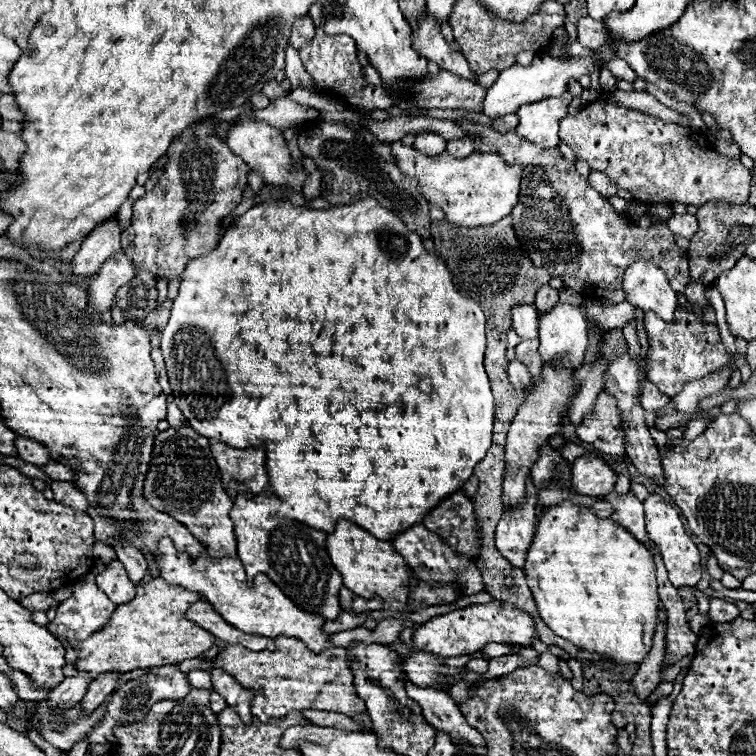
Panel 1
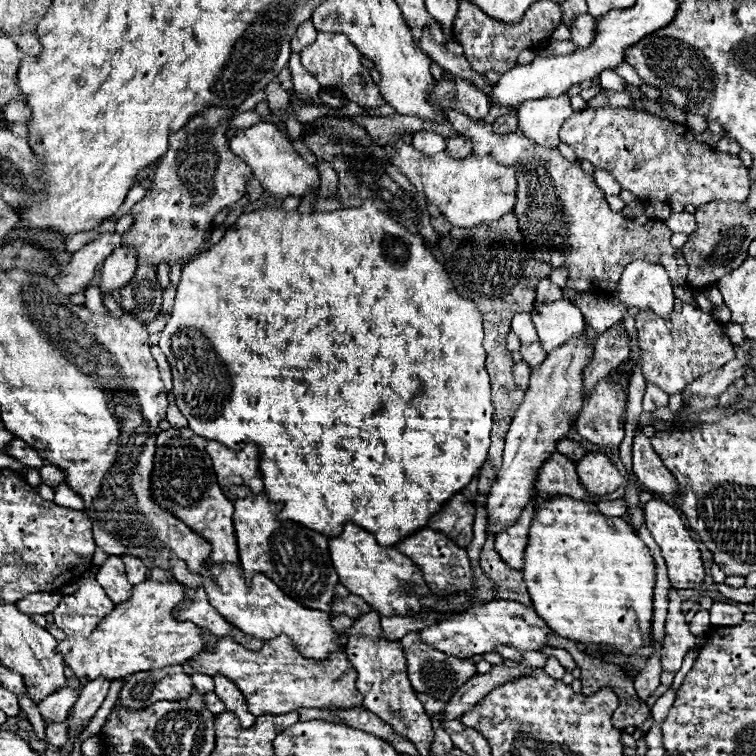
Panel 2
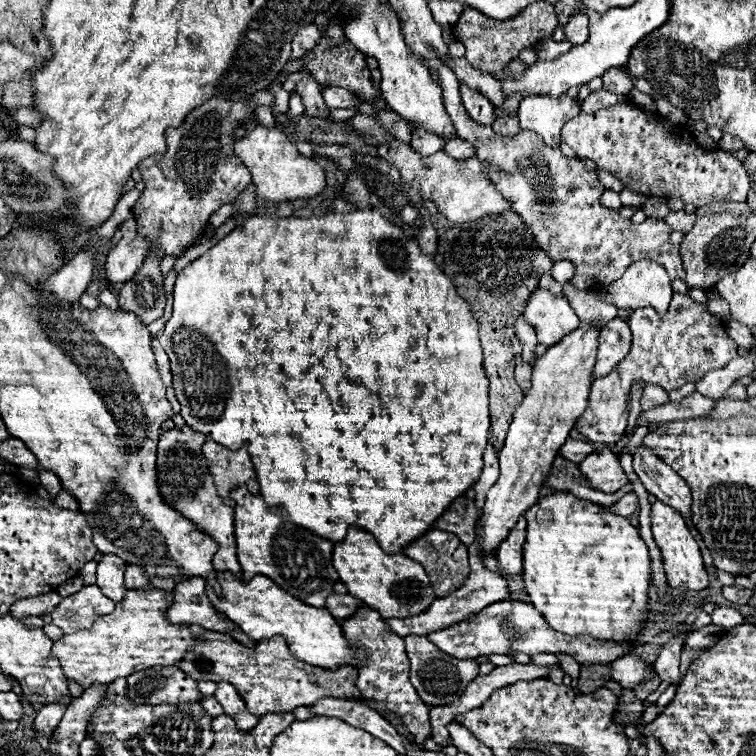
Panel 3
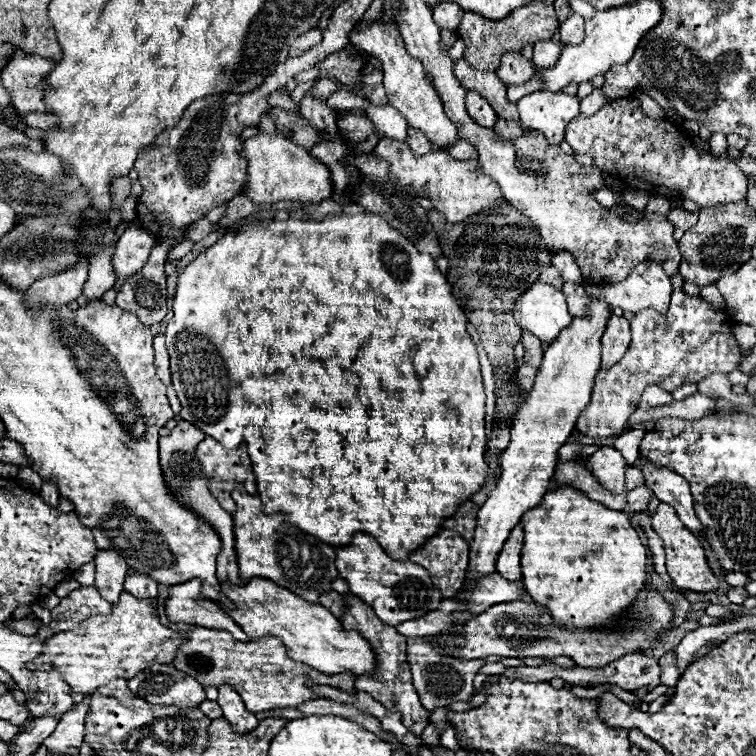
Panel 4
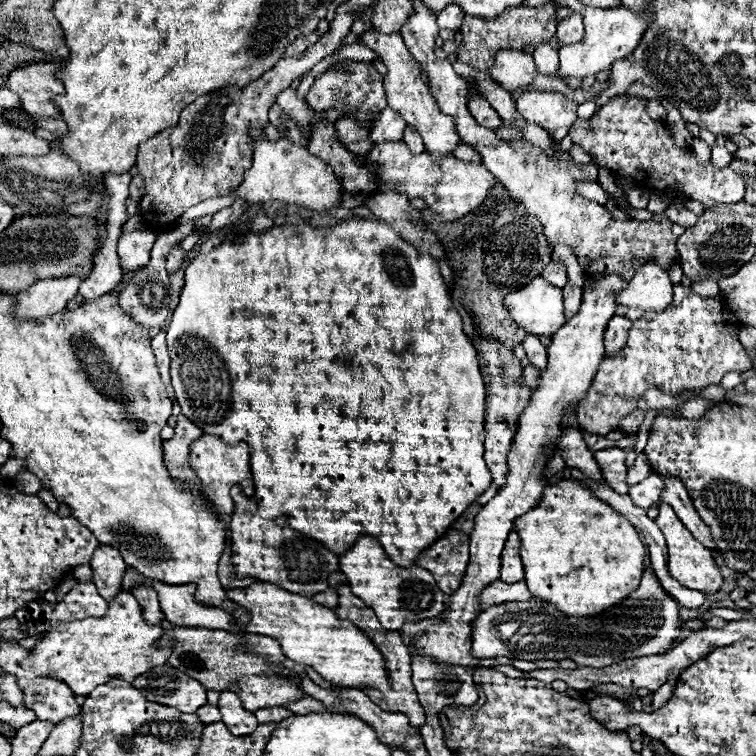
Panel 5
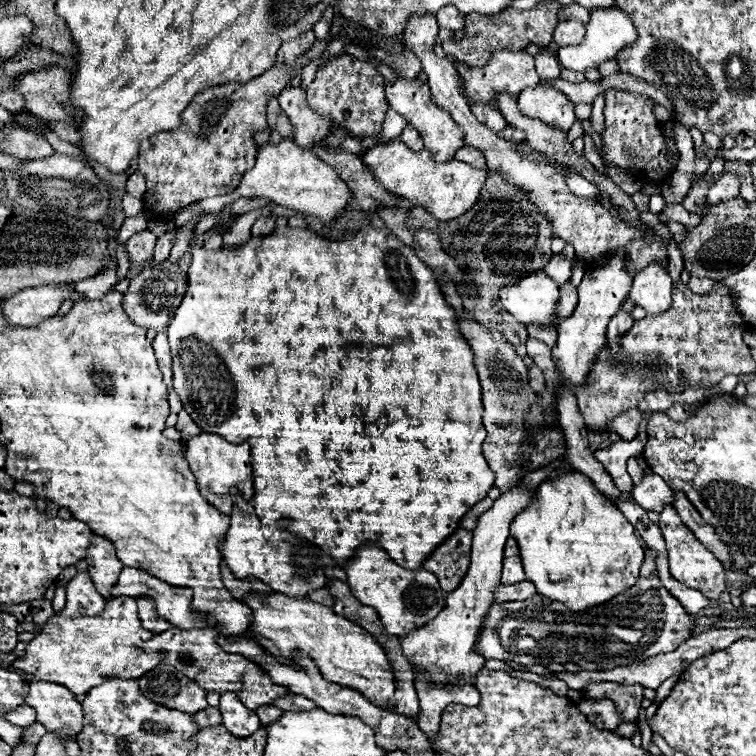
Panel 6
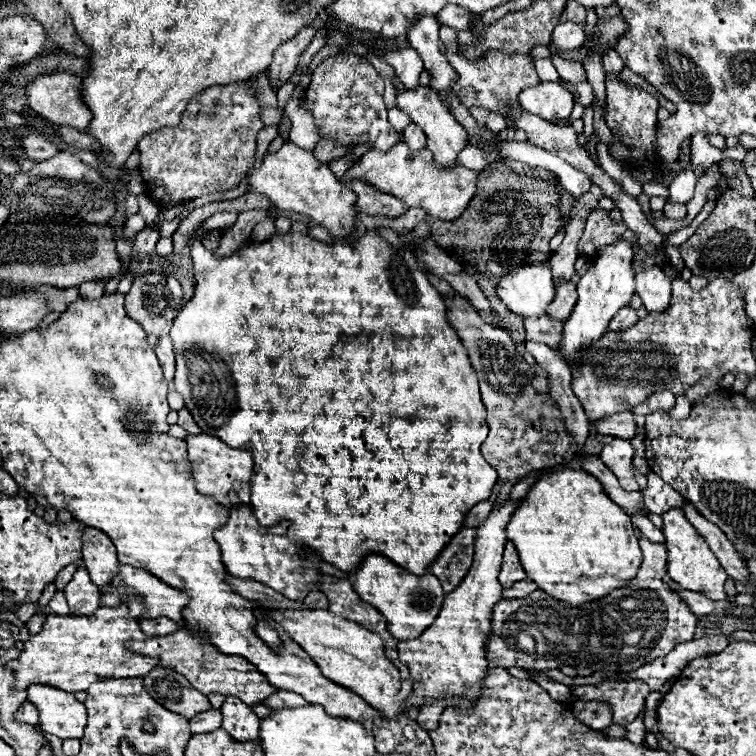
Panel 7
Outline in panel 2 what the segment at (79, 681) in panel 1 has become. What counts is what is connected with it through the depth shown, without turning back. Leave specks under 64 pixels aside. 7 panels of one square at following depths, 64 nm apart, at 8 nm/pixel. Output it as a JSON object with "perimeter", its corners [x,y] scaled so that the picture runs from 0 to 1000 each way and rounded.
{"perimeter":[[[85,905],[79,913],[63,918],[53,931],[53,944],[58,955],[82,955],[93,937],[98,934],[98,929],[103,926],[106,913],[103,910],[93,910],[93,905]]]}

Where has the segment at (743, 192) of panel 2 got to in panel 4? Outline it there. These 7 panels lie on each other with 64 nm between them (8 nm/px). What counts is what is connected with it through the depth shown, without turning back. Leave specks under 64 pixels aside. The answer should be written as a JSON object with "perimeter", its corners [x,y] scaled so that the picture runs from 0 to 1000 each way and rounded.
{"perimeter":[[[836,127],[810,132],[783,153],[762,153],[749,167],[746,185],[759,201],[786,209],[786,217],[796,228],[807,228],[823,235],[833,249],[857,257],[881,262],[897,259],[921,267],[926,275],[979,267],[987,262],[989,238],[968,209],[947,209],[942,204],[929,206],[907,172],[899,172],[878,156],[857,156],[849,151],[847,135]]]}

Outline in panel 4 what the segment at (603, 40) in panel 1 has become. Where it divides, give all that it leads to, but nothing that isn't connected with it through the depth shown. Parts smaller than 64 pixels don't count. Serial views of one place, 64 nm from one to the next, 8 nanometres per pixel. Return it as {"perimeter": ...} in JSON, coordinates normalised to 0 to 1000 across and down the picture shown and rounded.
{"perimeter":[[[757,19],[751,26],[741,32],[741,53],[743,58],[767,58],[772,53],[774,28],[766,19]]]}

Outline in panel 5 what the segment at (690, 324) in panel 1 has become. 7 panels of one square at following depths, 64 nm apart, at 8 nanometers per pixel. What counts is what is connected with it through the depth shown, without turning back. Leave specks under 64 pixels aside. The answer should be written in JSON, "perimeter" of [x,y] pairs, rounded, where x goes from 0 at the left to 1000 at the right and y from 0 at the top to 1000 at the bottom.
{"perimeter":[[[902,376],[892,378],[892,397],[878,413],[854,413],[849,421],[839,426],[839,431],[831,439],[831,452],[820,471],[815,474],[799,474],[799,479],[791,487],[791,495],[783,505],[783,513],[778,516],[775,529],[767,532],[762,550],[767,556],[767,566],[778,574],[802,577],[807,571],[815,571],[820,566],[820,558],[825,550],[841,542],[841,532],[857,513],[873,513],[884,521],[897,521],[910,513],[929,516],[929,511],[950,508],[960,492],[987,492],[995,487],[995,476],[987,468],[984,458],[976,452],[976,434],[979,423],[963,410],[960,399],[955,394],[929,394],[907,381]]]}

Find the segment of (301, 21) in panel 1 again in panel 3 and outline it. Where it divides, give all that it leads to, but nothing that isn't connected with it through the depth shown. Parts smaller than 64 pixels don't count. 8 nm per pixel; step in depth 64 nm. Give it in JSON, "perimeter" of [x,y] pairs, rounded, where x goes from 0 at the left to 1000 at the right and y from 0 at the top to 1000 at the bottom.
{"perimeter":[[[418,32],[397,37],[397,42],[386,50],[386,77],[399,77],[415,58],[421,58],[426,42],[418,37]]]}

